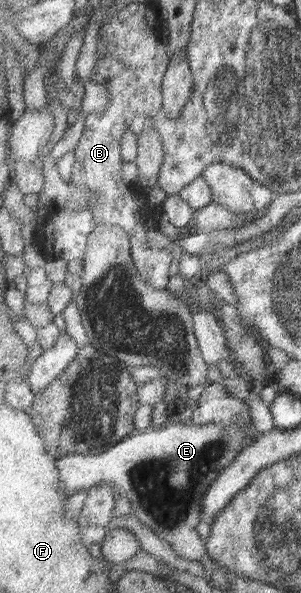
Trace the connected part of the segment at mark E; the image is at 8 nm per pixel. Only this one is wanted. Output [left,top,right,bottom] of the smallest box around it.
[57,421,249,561]

